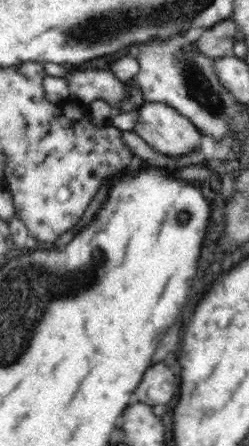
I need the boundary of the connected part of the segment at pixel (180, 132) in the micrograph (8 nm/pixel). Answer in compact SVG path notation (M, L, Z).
M143 101L137 110L135 132L154 151L182 157L200 148L200 131L166 103Z

